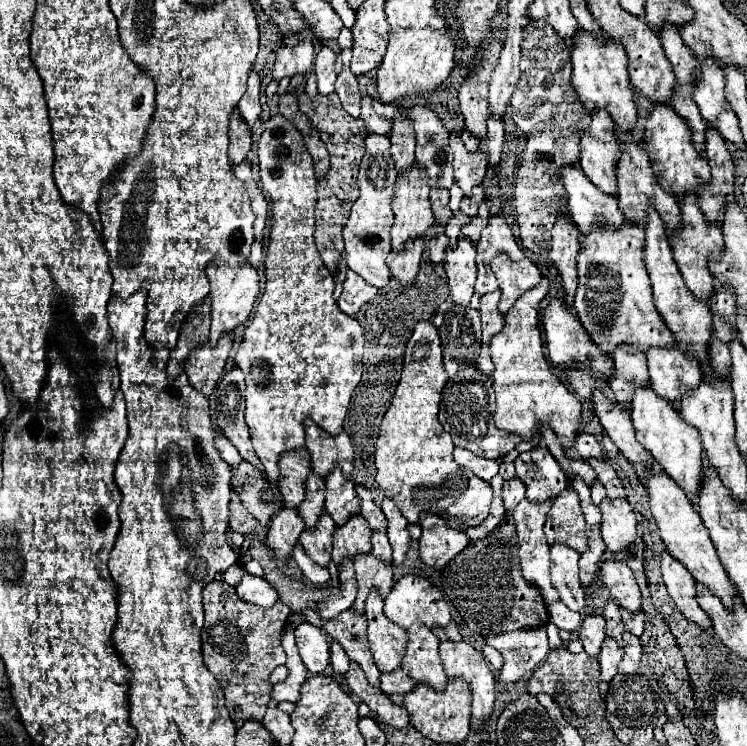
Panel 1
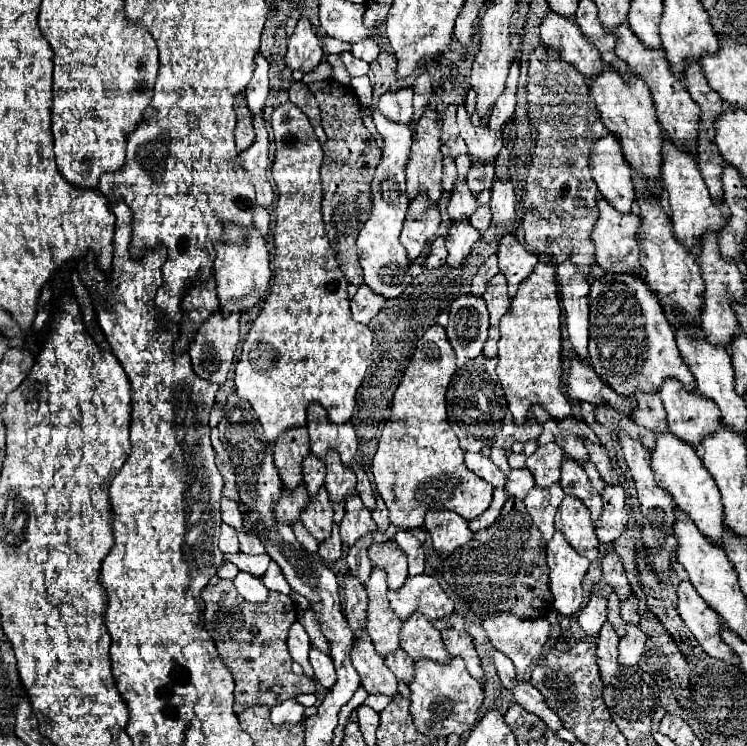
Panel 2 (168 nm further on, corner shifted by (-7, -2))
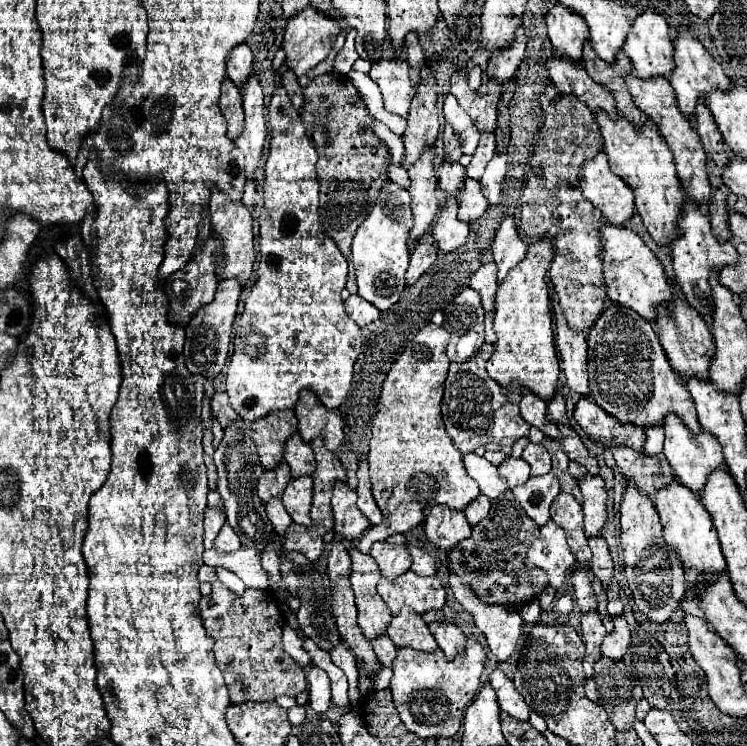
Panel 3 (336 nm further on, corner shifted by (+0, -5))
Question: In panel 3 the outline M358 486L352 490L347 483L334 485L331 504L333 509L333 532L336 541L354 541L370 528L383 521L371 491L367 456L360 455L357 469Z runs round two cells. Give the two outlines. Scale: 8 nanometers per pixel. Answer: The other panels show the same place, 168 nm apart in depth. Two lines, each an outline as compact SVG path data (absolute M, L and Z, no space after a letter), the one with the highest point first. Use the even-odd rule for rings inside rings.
M365 454L360 455L357 478L358 486L355 489L357 493L357 507L364 513L367 520L370 520L371 526L379 525L383 521L383 516L372 495L369 466Z
M347 483L334 485L331 504L336 541L354 541L370 528L370 520L357 507L357 493Z

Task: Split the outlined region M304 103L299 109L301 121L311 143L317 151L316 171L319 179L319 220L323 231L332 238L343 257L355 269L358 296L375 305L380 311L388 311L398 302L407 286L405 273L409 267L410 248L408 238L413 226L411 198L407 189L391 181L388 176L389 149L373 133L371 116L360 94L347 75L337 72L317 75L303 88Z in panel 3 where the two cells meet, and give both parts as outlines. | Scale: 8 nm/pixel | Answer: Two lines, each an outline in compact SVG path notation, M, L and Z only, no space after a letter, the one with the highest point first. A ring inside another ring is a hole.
M337 72L317 75L317 77L303 88L304 103L299 109L301 121L311 143L317 151L316 171L319 179L319 220L323 231L332 238L347 263L351 265L351 243L358 227L369 215L377 201L377 195L382 184L388 180L389 149L381 144L381 139L373 133L371 116L365 107L360 94L347 75Z
M388 178L382 184L374 207L356 230L351 243L351 266L355 269L357 294L375 305L380 312L393 308L407 286L405 273L410 256L408 238L413 226L410 202L407 189Z

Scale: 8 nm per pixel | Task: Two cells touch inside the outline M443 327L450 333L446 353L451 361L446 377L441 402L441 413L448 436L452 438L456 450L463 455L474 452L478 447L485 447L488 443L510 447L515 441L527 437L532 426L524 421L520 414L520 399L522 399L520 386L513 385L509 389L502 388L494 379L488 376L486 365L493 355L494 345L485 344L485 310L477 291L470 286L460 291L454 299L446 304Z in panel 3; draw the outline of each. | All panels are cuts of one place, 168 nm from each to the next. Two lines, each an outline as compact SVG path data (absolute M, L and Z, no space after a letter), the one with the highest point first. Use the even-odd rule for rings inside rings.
M470 286L446 304L443 327L450 333L448 360L465 363L485 344L485 310L477 291Z
M483 344L481 349L465 363L451 362L446 377L441 402L441 413L448 436L452 438L456 450L463 455L474 452L488 443L510 447L515 441L527 437L532 426L520 414L520 386L502 388L488 376L486 365L493 355L494 345Z

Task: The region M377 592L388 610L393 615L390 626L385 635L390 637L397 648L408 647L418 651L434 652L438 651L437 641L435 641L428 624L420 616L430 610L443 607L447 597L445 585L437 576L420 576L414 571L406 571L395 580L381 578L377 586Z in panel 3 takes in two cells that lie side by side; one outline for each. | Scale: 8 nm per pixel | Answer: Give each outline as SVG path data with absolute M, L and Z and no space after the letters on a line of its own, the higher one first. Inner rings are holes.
M406 571L395 580L381 578L377 592L393 616L407 606L416 613L424 614L443 607L447 597L445 585L437 576L420 576Z
M402 607L402 610L393 616L385 635L390 637L397 648L408 647L425 652L438 651L437 641L420 615L411 607Z

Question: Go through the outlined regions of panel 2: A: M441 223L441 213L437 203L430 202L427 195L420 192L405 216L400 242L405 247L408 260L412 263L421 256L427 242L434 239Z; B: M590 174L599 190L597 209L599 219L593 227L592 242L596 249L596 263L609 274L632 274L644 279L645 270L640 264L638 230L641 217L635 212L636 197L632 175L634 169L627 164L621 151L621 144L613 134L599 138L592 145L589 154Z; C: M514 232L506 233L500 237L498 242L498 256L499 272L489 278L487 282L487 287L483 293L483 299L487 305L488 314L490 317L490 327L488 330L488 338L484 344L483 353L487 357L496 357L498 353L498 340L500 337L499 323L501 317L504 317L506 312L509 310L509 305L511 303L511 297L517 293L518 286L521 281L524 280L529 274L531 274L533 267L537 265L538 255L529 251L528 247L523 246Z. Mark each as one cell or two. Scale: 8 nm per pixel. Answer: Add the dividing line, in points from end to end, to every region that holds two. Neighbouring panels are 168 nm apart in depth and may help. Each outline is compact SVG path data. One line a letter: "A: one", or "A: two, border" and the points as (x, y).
A: one
B: two, border (599, 196), (622, 213), (634, 212)
C: two, border (499, 272), (504, 276), (507, 292), (510, 297)

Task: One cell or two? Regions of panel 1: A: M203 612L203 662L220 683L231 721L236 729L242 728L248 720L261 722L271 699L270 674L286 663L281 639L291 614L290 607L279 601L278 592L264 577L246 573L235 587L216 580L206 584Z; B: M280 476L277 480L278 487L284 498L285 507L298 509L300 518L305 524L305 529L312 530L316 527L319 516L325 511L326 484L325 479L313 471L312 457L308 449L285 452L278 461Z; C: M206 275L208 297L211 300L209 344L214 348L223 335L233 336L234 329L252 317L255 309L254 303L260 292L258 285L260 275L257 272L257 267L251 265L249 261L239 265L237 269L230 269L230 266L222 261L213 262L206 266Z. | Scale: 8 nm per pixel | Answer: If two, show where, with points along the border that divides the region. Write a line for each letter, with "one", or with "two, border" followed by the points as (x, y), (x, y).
A: two, border (235, 587), (235, 592), (239, 597), (262, 607), (271, 607), (279, 601)
B: two, border (312, 470), (305, 478), (305, 495), (298, 509)
C: one

